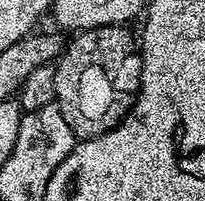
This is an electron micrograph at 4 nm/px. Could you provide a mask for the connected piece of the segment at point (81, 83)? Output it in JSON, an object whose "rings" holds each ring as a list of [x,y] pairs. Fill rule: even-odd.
{"rings":[[[124,25],[120,26],[100,26],[94,30],[82,30],[76,35],[77,38],[73,43],[66,45],[61,51],[60,58],[55,63],[55,92],[56,98],[55,105],[63,112],[63,120],[67,120],[67,124],[71,124],[74,135],[78,139],[84,140],[87,138],[94,138],[100,134],[105,134],[108,130],[113,130],[116,126],[124,120],[127,116],[127,112],[133,107],[133,103],[137,101],[137,94],[141,91],[141,52],[139,49],[138,39],[126,28]]]}

